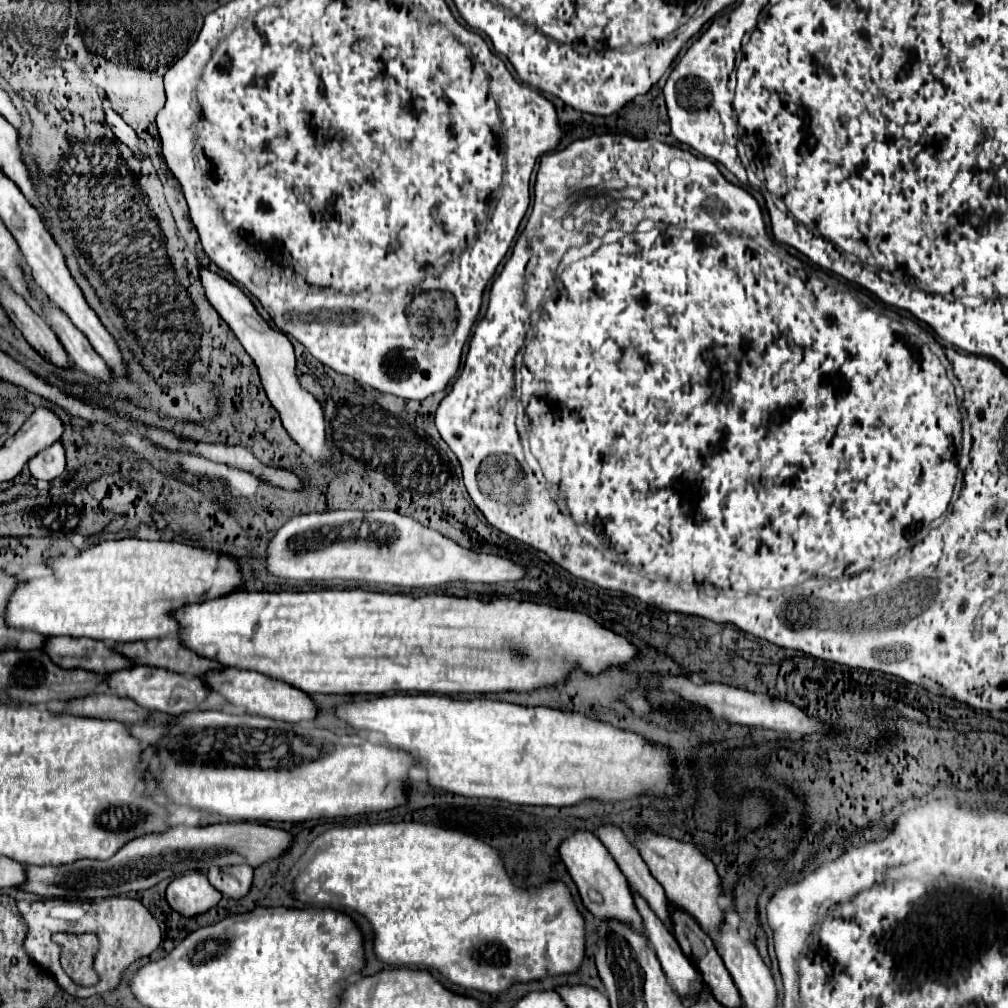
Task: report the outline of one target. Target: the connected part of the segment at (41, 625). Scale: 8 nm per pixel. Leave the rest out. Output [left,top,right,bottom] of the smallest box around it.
[4,539,242,643]

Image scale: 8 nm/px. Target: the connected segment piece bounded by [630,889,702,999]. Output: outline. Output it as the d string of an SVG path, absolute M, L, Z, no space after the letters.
M630 889L634 897L634 905L642 917L644 933L654 947L662 969L670 981L670 985L680 993L680 997L688 999L690 995L698 993L702 987L702 979L696 973L696 967L688 961L688 957L682 953L678 941L672 937L672 933L666 929L666 925L648 909L648 903L636 893L636 889Z

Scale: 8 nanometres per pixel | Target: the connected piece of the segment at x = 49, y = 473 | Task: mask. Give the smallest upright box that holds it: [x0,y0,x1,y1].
[28,441,66,483]

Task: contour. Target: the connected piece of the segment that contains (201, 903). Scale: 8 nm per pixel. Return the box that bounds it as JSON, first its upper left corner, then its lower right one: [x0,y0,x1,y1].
[166,871,220,917]

